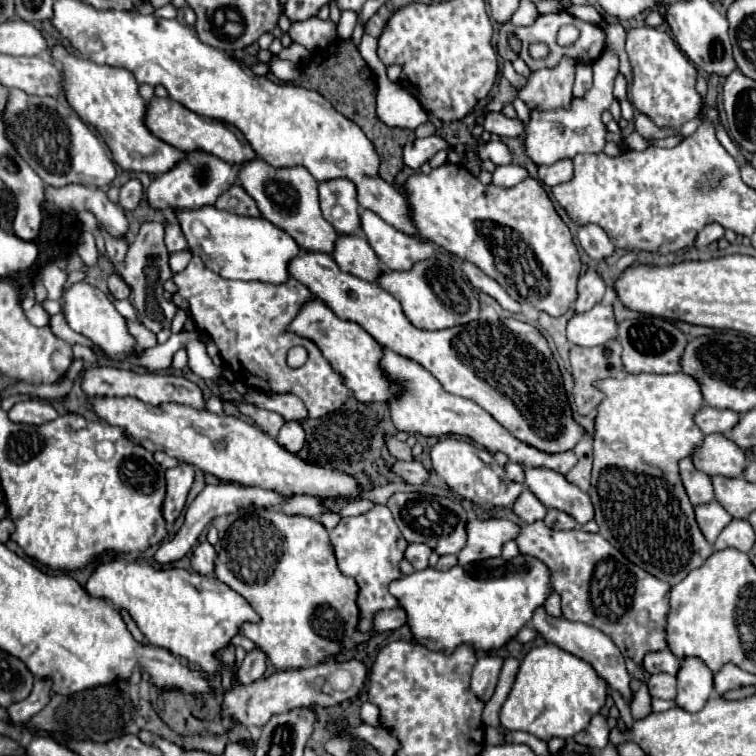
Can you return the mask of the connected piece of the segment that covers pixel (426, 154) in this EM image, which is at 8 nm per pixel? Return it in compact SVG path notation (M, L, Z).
M429 136L429 138L417 138L415 142L409 142L403 150L403 160L409 168L419 170L423 162L429 162L439 150L449 148L449 142L441 136Z

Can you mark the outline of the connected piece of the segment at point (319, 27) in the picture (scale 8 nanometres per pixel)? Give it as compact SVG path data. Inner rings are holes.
M319 18L291 22L289 36L293 42L305 46L309 52L325 48L325 46L329 46L329 42L337 40L335 22L333 20L319 20Z

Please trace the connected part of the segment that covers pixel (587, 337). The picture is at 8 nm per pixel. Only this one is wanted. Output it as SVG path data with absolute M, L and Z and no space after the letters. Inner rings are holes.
M597 304L585 314L575 314L567 322L567 340L577 346L601 346L617 336L617 322L611 306Z

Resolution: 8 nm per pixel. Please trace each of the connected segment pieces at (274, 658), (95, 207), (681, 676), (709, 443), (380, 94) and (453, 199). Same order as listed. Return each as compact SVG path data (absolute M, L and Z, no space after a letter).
M273 508L243 514L223 538L215 576L241 594L261 616L259 624L245 624L243 634L279 670L317 666L325 658L351 650L375 634L405 624L405 612L391 608L379 610L373 616L373 628L369 632L357 628L359 586L353 578L339 572L329 532L313 518L287 516Z
M69 184L63 188L47 186L47 190L49 190L49 202L61 208L91 212L113 238L125 238L129 234L129 220L123 208L119 204L109 202L103 190L99 188L93 190L81 184Z
M683 658L677 672L677 706L697 712L713 694L713 672L701 658Z
M709 434L705 436L703 444L697 446L691 454L693 464L697 470L705 472L707 476L741 476L745 470L745 452L727 436L723 434Z
M385 72L377 76L377 114L387 126L409 130L427 122L427 112L417 98L413 98L413 94L409 94L401 84L391 82Z
M449 164L405 180L409 216L419 236L461 260L473 262L497 280L519 304L531 304L549 316L563 316L577 298L581 260L573 234L535 178L513 188L481 184L463 164Z

